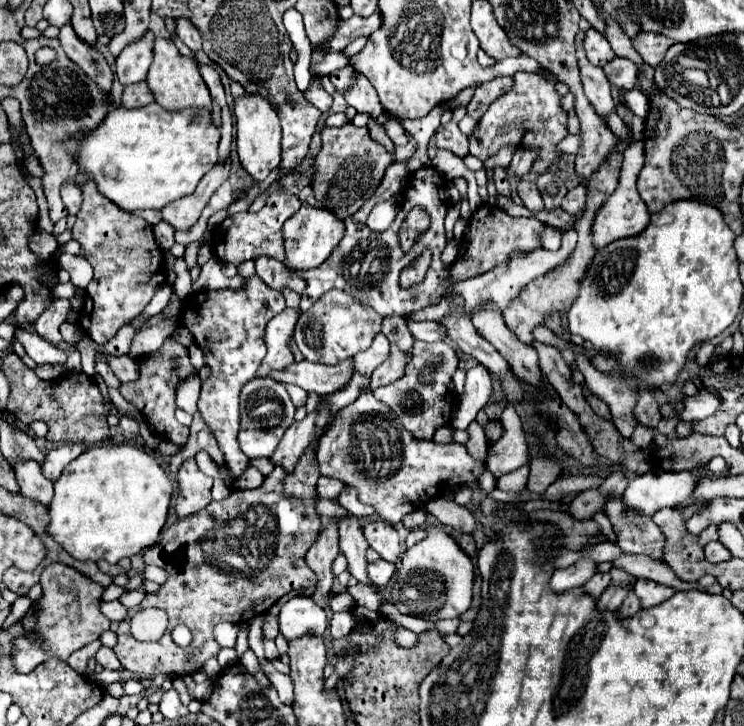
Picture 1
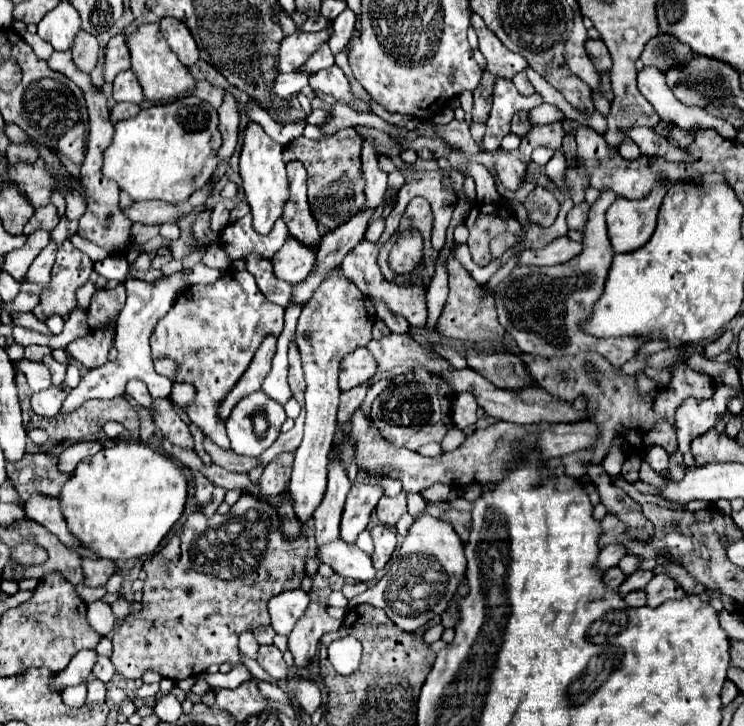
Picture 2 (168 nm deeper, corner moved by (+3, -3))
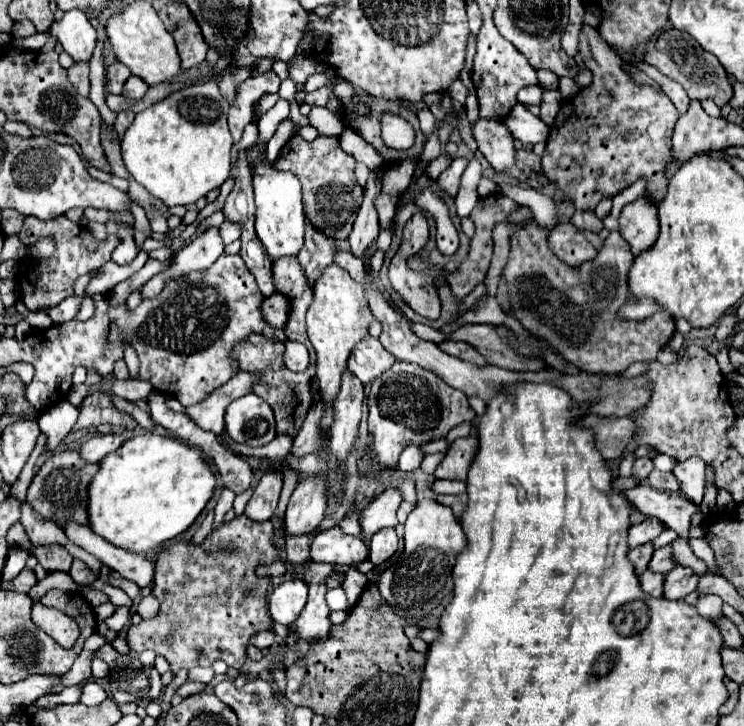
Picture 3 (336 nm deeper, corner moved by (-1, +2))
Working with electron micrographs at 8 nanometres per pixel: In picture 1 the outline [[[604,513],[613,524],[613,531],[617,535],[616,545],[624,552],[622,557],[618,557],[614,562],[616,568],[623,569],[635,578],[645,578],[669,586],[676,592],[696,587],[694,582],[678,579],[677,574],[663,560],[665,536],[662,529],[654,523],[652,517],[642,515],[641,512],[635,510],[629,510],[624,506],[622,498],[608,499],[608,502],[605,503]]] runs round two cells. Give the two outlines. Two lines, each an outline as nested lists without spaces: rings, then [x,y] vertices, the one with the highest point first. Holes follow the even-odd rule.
[[[610,498],[605,503],[604,513],[613,524],[617,535],[616,545],[624,554],[646,554],[662,559],[665,536],[652,517],[641,512],[629,510],[622,498]]]
[[[623,554],[614,562],[616,568],[633,575],[635,578],[645,578],[675,589],[676,592],[694,589],[696,583],[678,579],[673,569],[662,559],[656,559],[646,554]]]

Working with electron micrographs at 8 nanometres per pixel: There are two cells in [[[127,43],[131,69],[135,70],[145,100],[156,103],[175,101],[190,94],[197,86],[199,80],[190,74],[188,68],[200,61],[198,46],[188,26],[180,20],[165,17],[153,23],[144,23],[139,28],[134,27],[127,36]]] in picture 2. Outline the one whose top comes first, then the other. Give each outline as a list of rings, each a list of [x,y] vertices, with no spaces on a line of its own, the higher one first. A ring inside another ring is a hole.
[[[172,17],[159,19],[157,22],[162,36],[167,40],[168,47],[176,54],[182,65],[190,68],[200,61],[198,46],[186,24]]]
[[[157,21],[132,28],[131,34],[127,36],[127,43],[130,49],[131,69],[135,70],[145,100],[156,103],[164,103],[166,100],[175,101],[190,94],[197,86],[199,80],[190,74],[190,70],[182,65],[176,54],[170,50]]]

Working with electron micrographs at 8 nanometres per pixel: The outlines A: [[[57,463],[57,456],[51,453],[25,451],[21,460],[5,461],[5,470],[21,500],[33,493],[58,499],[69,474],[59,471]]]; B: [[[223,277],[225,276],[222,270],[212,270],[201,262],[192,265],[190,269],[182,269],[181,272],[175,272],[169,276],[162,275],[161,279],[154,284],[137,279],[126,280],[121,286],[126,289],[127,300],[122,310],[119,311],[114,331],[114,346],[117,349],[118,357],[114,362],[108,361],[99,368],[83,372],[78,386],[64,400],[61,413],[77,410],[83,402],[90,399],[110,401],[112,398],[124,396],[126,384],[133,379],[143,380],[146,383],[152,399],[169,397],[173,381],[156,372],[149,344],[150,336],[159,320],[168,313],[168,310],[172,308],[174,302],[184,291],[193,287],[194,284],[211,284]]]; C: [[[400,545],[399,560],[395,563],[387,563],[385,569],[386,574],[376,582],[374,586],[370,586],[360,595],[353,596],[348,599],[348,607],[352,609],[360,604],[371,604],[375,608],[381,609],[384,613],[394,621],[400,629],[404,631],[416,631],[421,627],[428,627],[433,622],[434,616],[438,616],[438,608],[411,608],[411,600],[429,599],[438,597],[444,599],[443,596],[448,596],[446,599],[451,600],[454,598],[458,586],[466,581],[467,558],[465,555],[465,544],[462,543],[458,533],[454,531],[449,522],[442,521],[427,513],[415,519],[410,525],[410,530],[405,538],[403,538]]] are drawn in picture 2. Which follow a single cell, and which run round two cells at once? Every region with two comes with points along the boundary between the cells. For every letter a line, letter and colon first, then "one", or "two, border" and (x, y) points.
A: one
B: one
C: one

